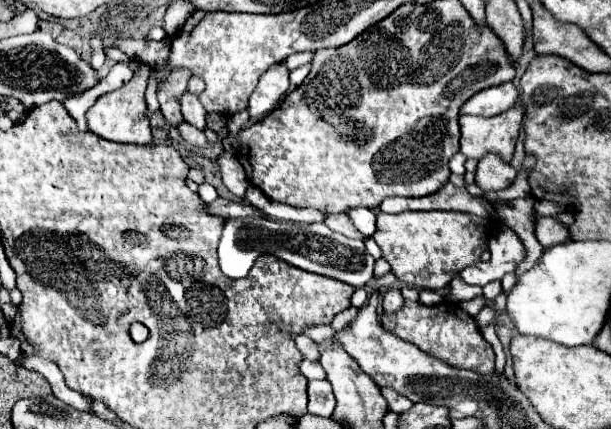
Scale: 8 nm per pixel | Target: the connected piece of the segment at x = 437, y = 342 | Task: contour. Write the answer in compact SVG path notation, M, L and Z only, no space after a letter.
M405 301L401 311L393 313L393 315L383 313L381 321L383 321L385 329L393 331L397 337L421 347L425 353L445 361L447 365L453 365L457 369L471 369L481 375L489 375L495 371L495 353L493 353L491 345L483 339L475 319L471 315L467 315L465 311L461 311L459 305L455 305L455 303L443 301L439 305L427 307L421 303Z

